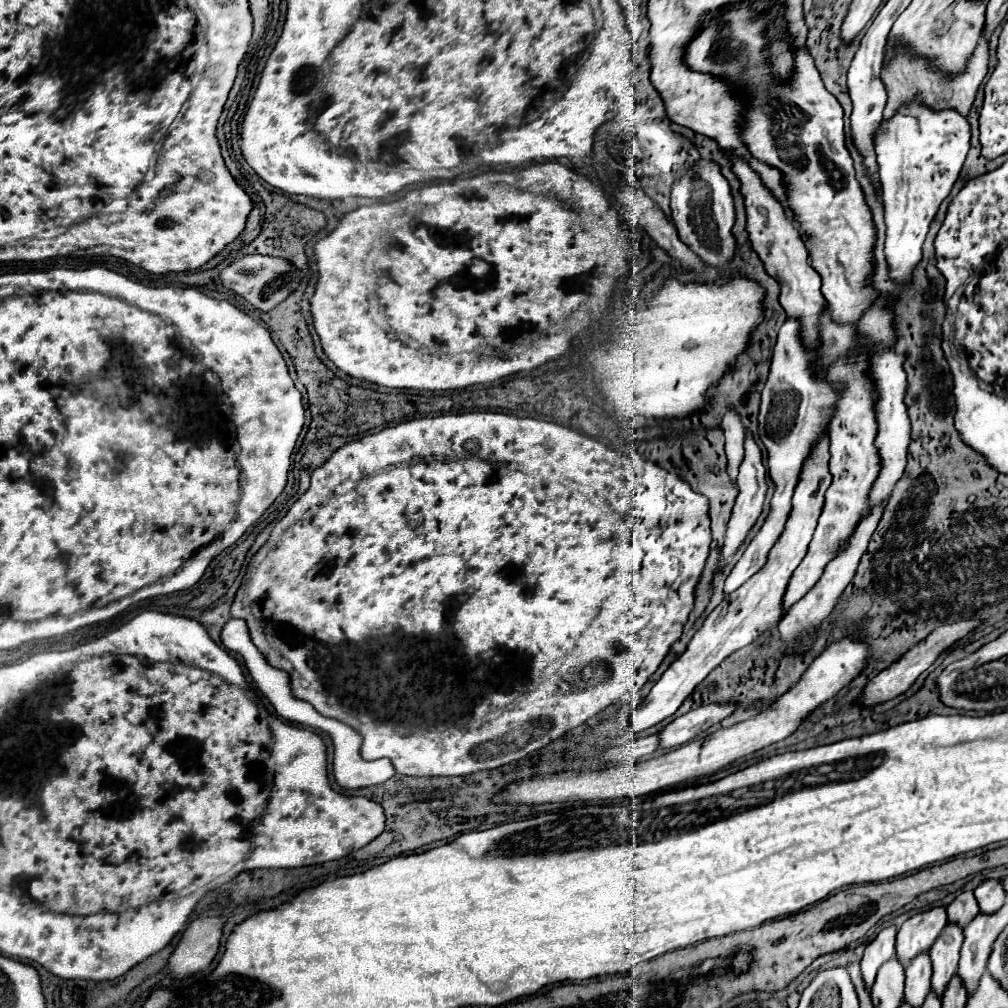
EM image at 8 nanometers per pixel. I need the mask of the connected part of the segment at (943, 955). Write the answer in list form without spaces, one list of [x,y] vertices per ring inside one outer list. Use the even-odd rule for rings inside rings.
[[[947,924],[935,944],[929,948],[929,958],[933,964],[933,978],[931,988],[941,998],[949,980],[955,976],[957,960],[959,960],[959,948],[963,944],[963,930],[955,928],[953,924]]]

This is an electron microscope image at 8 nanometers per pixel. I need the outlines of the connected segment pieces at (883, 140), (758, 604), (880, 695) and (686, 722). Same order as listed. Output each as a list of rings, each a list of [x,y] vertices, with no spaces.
[[[921,104],[901,108],[899,116],[887,124],[887,132],[879,128],[879,136],[875,136],[887,226],[885,258],[889,278],[897,284],[909,284],[915,266],[921,262],[929,224],[959,178],[969,152],[969,138],[969,122],[959,112],[931,112]]]
[[[823,436],[823,440],[819,442],[819,448],[815,448],[815,456],[811,456],[811,464],[803,468],[803,480],[799,480],[799,488],[795,488],[793,510],[787,520],[787,532],[783,532],[783,540],[775,544],[775,550],[771,550],[767,564],[755,576],[751,576],[751,580],[747,580],[735,592],[727,594],[725,600],[707,616],[705,624],[697,630],[687,650],[667,668],[667,672],[651,688],[649,696],[641,702],[637,712],[631,716],[631,722],[629,722],[631,732],[643,732],[663,722],[665,718],[673,716],[677,708],[683,704],[683,700],[693,692],[693,688],[715,666],[719,666],[721,660],[725,660],[729,654],[737,652],[739,648],[755,642],[763,632],[777,628],[779,618],[783,616],[783,594],[787,590],[793,570],[799,566],[799,562],[807,554],[807,546],[811,542],[819,512],[823,508],[825,488],[831,484],[827,460],[829,460],[829,444],[827,444],[827,436]]]
[[[963,620],[961,624],[947,624],[947,626],[943,626],[943,628],[935,630],[935,632],[931,632],[931,636],[927,636],[923,642],[915,644],[901,660],[893,662],[887,670],[883,670],[877,678],[873,678],[873,680],[865,686],[865,690],[863,690],[863,694],[861,694],[861,704],[867,706],[867,708],[871,708],[871,706],[883,704],[883,702],[893,700],[895,696],[907,692],[907,688],[917,680],[917,676],[919,676],[921,672],[925,672],[925,670],[937,660],[937,656],[939,656],[943,650],[949,650],[957,640],[961,640],[963,636],[967,636],[969,632],[973,632],[975,628],[977,628],[977,622],[973,622],[973,620]]]
[[[715,702],[715,704],[699,706],[681,718],[675,718],[671,724],[667,724],[659,732],[661,748],[677,748],[677,746],[693,740],[701,732],[709,730],[713,724],[717,724],[717,722],[725,720],[729,714],[733,714],[735,708],[737,708],[737,702],[723,702],[723,704]]]

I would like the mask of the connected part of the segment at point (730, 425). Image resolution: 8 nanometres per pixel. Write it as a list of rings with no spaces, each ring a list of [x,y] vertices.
[[[729,408],[727,414],[721,420],[721,428],[725,430],[725,452],[729,458],[729,474],[731,478],[737,476],[737,468],[743,460],[743,436],[745,436],[745,426],[741,422],[741,416]]]

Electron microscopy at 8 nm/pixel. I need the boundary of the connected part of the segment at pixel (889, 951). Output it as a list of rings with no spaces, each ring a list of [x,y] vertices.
[[[889,926],[889,928],[881,930],[879,936],[865,948],[865,954],[861,958],[861,976],[863,976],[867,992],[871,992],[879,966],[885,964],[887,960],[891,960],[895,954],[895,934],[897,934],[897,930],[893,926]]]

